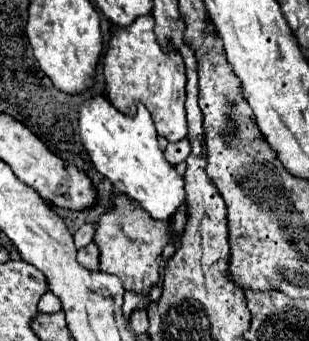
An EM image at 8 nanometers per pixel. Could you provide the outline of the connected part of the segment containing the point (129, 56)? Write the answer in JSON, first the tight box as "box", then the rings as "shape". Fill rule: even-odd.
{"box":[103,16,187,142],"shape":[[[153,16],[137,18],[127,30],[117,28],[109,40],[109,50],[105,54],[103,74],[107,82],[107,96],[111,104],[123,112],[125,116],[135,114],[135,102],[143,102],[151,112],[157,134],[167,138],[169,142],[179,142],[187,134],[185,110],[179,102],[183,96],[183,62],[171,54],[163,54],[155,32],[153,32]]]}

